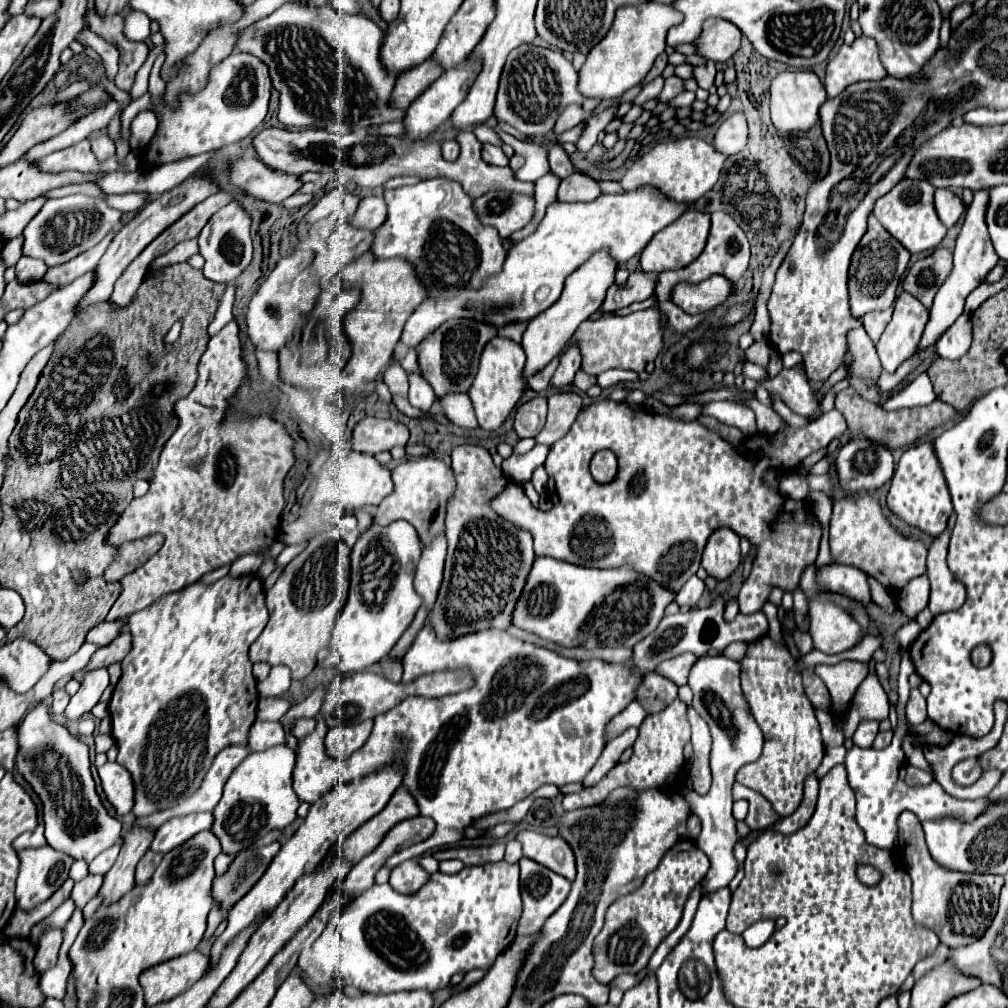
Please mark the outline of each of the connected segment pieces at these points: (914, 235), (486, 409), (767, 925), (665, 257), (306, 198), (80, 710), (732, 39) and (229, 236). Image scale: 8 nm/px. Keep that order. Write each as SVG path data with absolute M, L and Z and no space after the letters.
M901 180L891 192L881 196L875 204L873 214L877 220L885 226L885 230L899 240L911 254L919 254L925 250L931 250L941 244L945 238L947 228L941 224L937 218L935 206L933 206L933 192L935 188L929 182L919 182L919 180Z
M495 336L485 346L485 350L481 354L479 372L469 390L469 398L473 398L475 418L479 422L479 428L493 432L507 420L507 416L511 414L511 410L517 406L523 392L527 390L527 382L523 378L523 368L525 368L525 352L523 352L521 344Z
M759 920L743 932L743 938L749 948L759 948L769 940L773 932L775 932L775 920Z
M687 210L681 218L677 218L677 222L671 222L665 230L657 232L649 246L645 246L645 250L641 252L641 268L643 272L665 272L665 270L673 270L673 268L685 268L687 264L691 264L705 248L707 236L709 236L709 214L705 212L697 212L697 210Z
M295 194L294 196L287 198L287 200L284 200L282 206L287 209L293 209L309 203L312 199L312 194Z
M97 668L97 670L85 672L85 678L81 682L79 692L71 698L71 702L65 710L65 718L67 720L79 720L83 714L91 712L91 708L99 702L101 694L107 686L109 686L107 668Z
M705 20L697 40L693 40L697 54L711 62L727 62L741 42L741 30L725 20Z
M231 202L229 206L221 208L201 230L199 234L199 250L201 256L205 258L205 268L203 268L203 276L207 280L213 282L235 282L237 276L249 266L251 262L251 254L253 254L253 246L251 246L251 236L249 236L249 228L251 228L251 218L249 214L241 208L239 202Z

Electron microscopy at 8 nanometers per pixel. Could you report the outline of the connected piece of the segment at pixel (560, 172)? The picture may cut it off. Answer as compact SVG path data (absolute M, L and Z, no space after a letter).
M553 146L549 150L549 166L551 166L551 172L557 174L561 180L567 178L567 176L571 176L575 172L569 156L559 146Z

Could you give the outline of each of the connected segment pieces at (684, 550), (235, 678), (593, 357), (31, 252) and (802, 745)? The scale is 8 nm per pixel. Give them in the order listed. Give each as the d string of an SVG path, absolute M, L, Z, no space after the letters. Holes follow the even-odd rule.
M599 400L583 408L571 430L563 438L559 438L549 450L545 468L549 474L551 491L555 491L551 496L553 508L549 512L535 510L522 485L516 482L511 482L507 490L503 490L491 502L491 506L499 516L533 534L537 556L551 556L587 568L617 568L631 564L639 574L655 578L659 584L671 588L673 592L679 592L681 586L689 580L689 576L693 576L699 570L701 552L709 536L719 528L731 528L741 538L747 538L751 546L755 546L755 562L749 576L751 586L743 586L737 596L739 612L751 614L763 610L763 606L769 600L771 588L777 586L783 592L793 592L799 586L803 570L811 566L817 558L819 540L823 532L821 524L811 520L811 506L805 500L783 498L777 488L767 488L765 474L769 470L777 470L781 474L795 472L809 454L827 448L833 438L845 432L845 428L847 426L843 416L837 410L831 410L803 428L789 426L783 432L777 432L775 436L749 436L737 448L725 442L719 434L707 430L703 424L699 424L699 420L663 418L657 414L631 410L625 404ZM605 540L613 542L613 548L607 556Z
M247 574L247 576L239 576L239 578L225 576L215 584L195 582L179 592L163 594L153 604L149 604L145 610L129 616L129 632L133 634L133 650L121 662L123 674L113 690L111 702L109 702L109 716L111 716L111 726L113 726L111 736L115 738L115 744L119 748L117 762L131 772L133 782L135 782L135 806L133 806L135 816L149 816L149 814L171 808L177 802L185 800L189 794L193 794L197 790L197 786L201 784L201 778L207 774L217 752L221 752L225 746L231 746L231 744L243 744L243 746L247 744L249 726L253 726L253 722L257 718L257 704L259 704L257 680L251 674L253 664L247 658L247 650L255 642L255 638L263 632L267 618L269 618L269 614L267 614L267 606L265 606L265 588L263 588L263 580L257 574Z
M648 308L629 314L629 316L601 316L597 320L585 320L573 340L563 348L563 352L569 346L577 346L581 352L581 368L591 374L599 376L605 370L621 368L621 370L633 370L641 374L649 362L655 362L659 352L663 350L664 330L661 323L662 316L658 308Z
M73 194L57 200L47 200L35 218L23 230L23 256L39 258L47 266L57 266L73 260L81 252L97 246L121 220L121 212L107 206L103 198L91 198L85 194ZM61 216L61 232L51 232L55 228L55 218Z
M769 636L761 638L761 642L751 642L747 644L745 656L739 660L739 666L741 688L753 718L765 734L765 746L759 760L737 772L737 782L763 794L779 816L791 816L803 800L805 778L817 770L825 754L819 722L805 696L797 660L785 644L775 642Z

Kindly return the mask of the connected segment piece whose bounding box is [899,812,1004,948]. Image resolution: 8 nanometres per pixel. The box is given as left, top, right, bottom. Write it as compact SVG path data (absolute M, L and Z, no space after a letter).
M903 812L899 816L899 844L901 844L901 858L905 862L907 874L913 880L915 922L931 928L939 936L939 940L949 948L967 946L979 940L997 914L999 890L1003 886L1004 877L993 874L953 872L939 866L931 858L925 846L921 822L913 812Z

